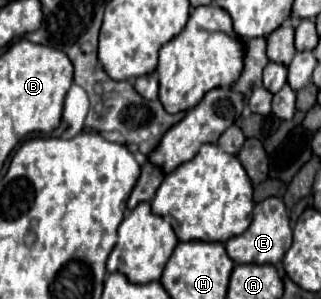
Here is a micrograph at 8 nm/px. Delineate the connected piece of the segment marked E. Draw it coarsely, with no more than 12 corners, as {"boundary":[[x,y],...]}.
{"boundary":[[271,196],[229,238],[235,264],[277,264],[291,246],[289,214]]}

